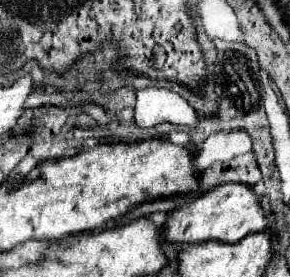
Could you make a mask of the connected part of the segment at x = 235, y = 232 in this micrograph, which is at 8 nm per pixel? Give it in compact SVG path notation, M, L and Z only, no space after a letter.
M221 184L195 202L175 208L165 220L165 238L183 244L201 244L209 240L239 242L245 234L269 230L269 212L261 206L261 198L247 184Z

